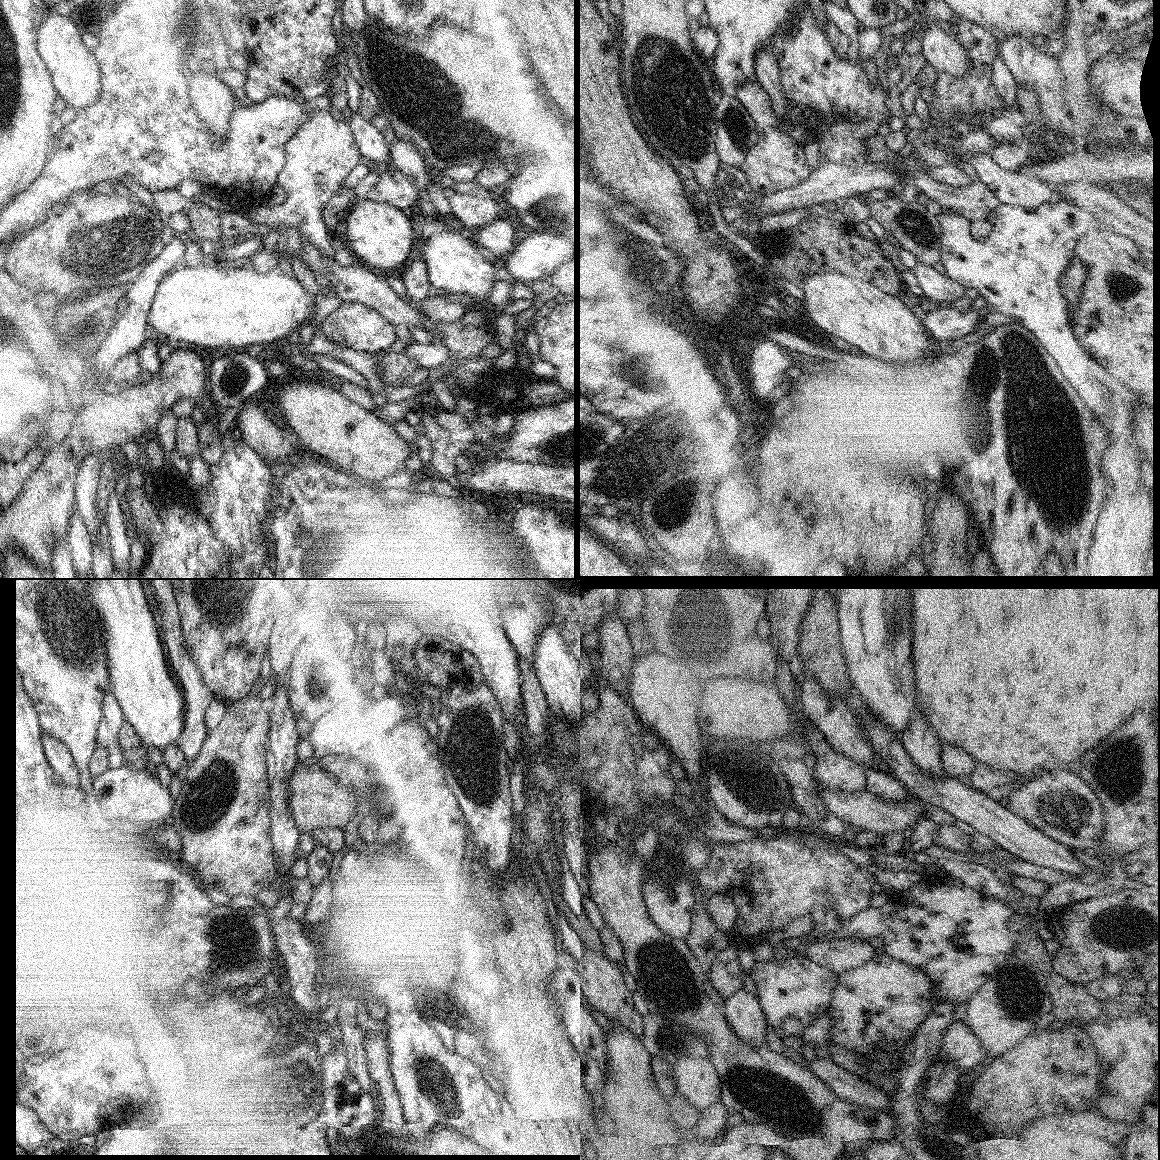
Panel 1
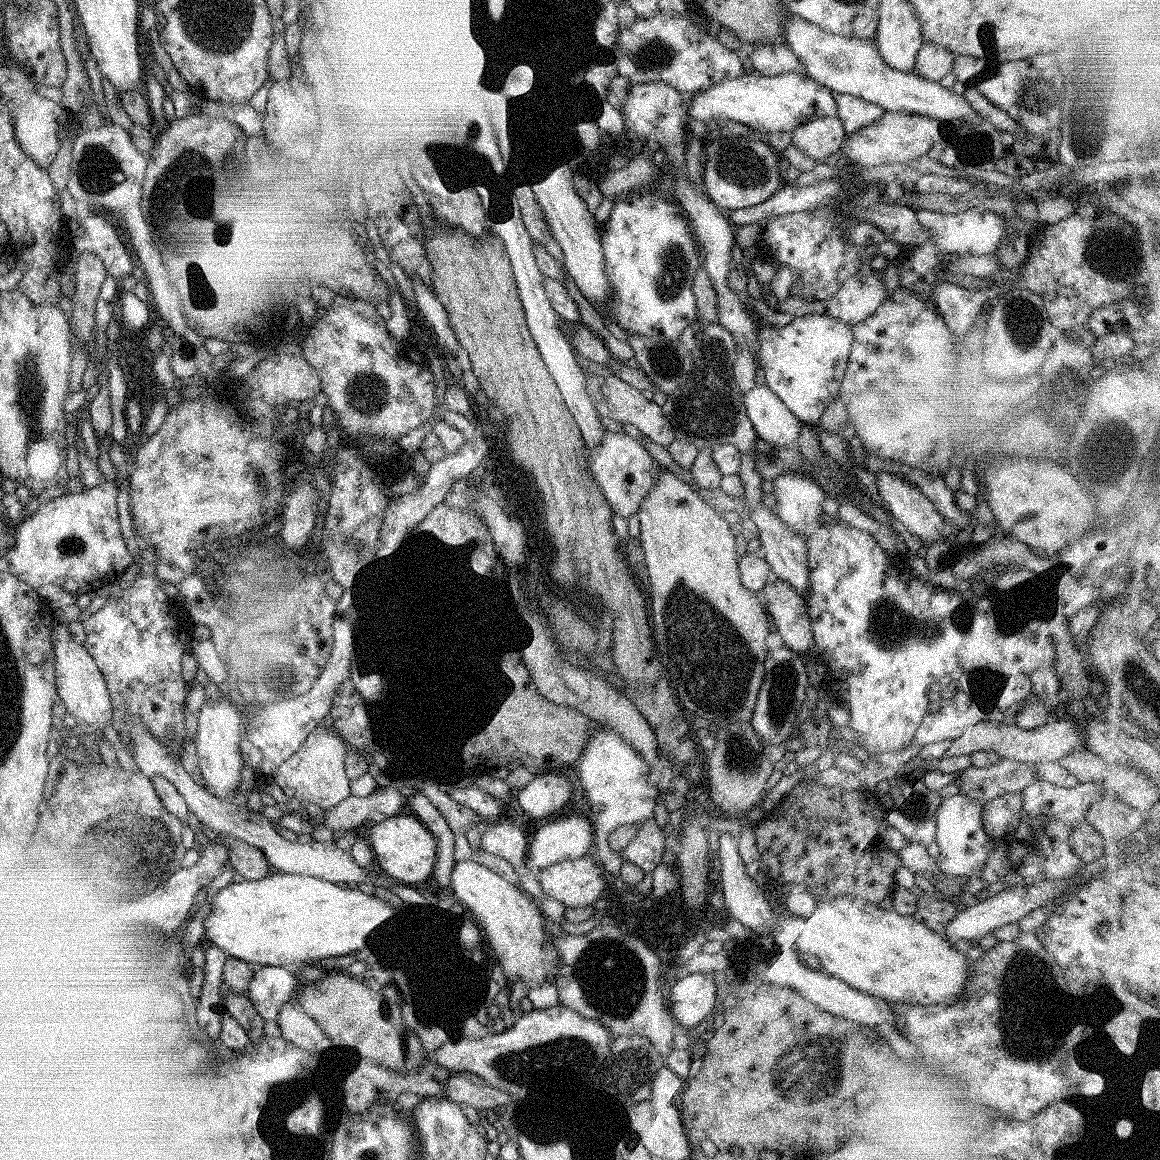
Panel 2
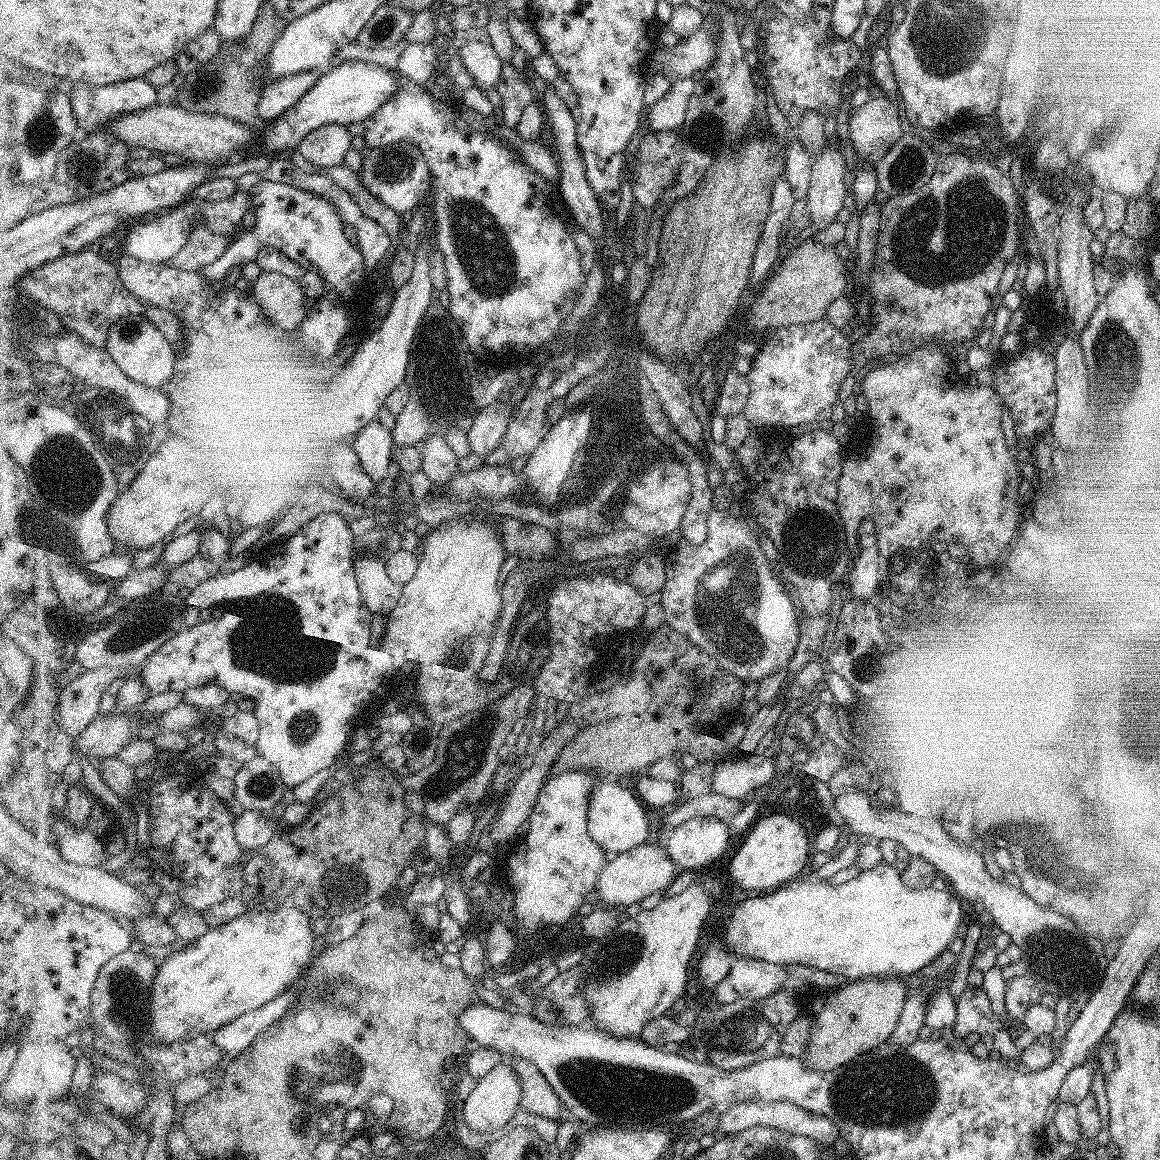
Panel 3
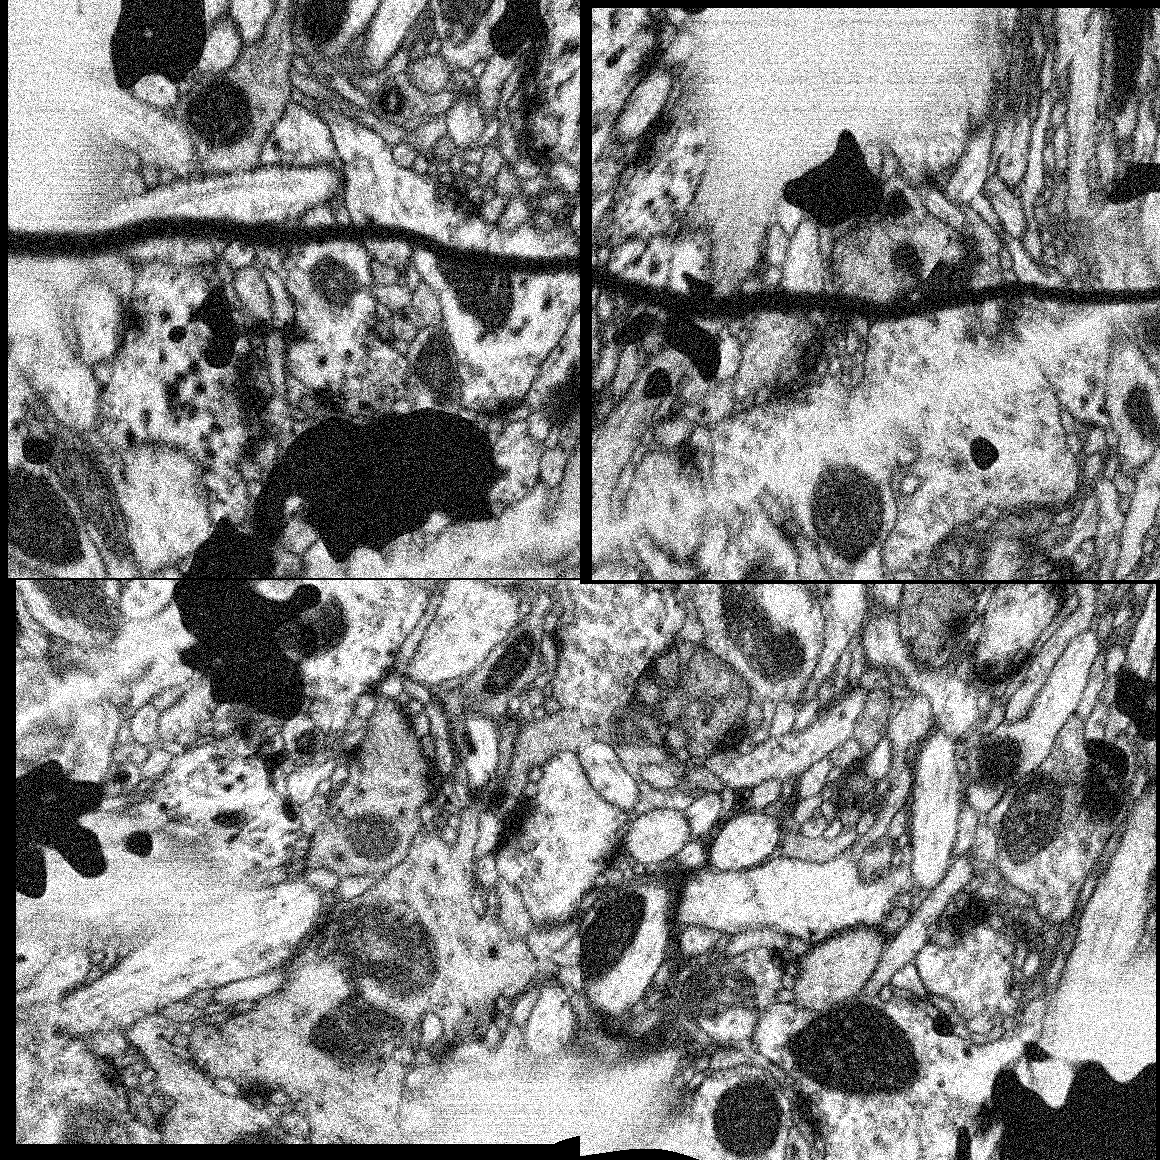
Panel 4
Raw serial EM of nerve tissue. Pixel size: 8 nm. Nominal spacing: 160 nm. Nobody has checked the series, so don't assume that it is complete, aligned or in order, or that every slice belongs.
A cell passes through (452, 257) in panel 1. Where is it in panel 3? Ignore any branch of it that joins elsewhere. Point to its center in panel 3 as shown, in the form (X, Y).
(638, 972)

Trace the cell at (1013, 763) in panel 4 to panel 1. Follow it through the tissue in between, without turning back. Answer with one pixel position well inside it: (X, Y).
(59, 42)

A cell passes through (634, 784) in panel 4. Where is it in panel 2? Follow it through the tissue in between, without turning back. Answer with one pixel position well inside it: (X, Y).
(567, 838)

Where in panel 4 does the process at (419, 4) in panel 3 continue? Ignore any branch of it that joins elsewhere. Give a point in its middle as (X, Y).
(432, 74)

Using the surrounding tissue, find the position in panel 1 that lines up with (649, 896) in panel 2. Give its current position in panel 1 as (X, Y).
(661, 301)

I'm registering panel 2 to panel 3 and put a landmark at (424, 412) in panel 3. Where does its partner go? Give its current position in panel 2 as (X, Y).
(722, 408)

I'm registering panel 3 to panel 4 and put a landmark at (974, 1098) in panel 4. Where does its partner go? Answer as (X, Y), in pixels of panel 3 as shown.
(1024, 1127)

